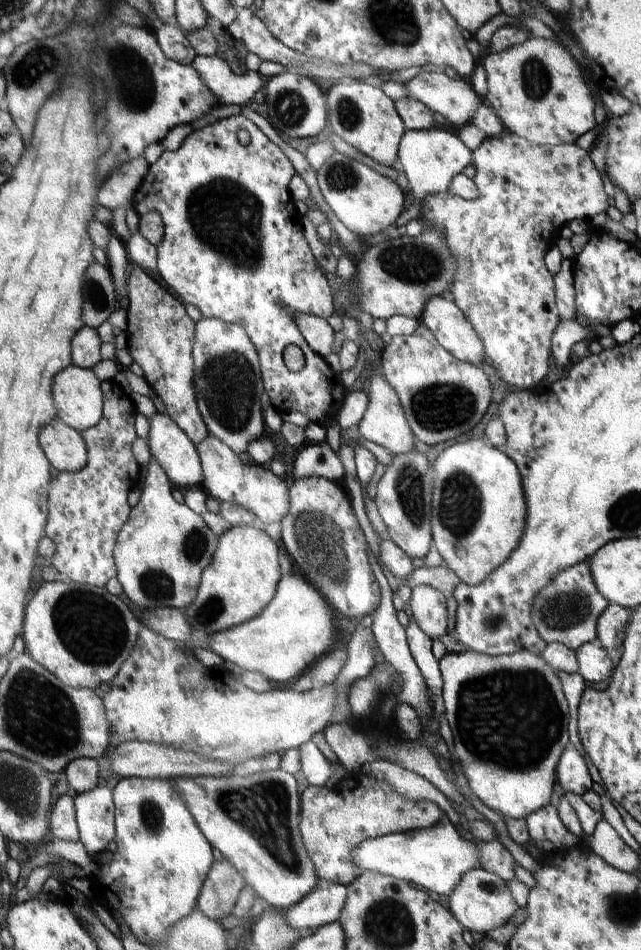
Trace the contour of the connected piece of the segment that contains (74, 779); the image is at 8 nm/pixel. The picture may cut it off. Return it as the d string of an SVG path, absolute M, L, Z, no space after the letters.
M74 759L64 770L70 793L75 796L98 786L98 763L94 759Z

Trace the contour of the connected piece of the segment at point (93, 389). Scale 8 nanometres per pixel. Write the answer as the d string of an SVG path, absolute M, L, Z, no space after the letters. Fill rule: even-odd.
M74 364L53 376L51 393L57 408L58 418L71 429L82 432L90 427L95 427L103 415L103 392L101 380L92 369L83 369Z

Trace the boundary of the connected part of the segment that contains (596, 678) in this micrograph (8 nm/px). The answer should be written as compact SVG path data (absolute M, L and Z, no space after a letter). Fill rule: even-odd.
M598 642L586 643L575 650L579 673L587 685L609 680L613 675L612 661L609 652Z

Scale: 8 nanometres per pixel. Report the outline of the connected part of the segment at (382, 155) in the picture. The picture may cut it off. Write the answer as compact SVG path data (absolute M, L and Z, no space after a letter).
M347 79L333 83L326 96L327 120L334 133L372 160L387 167L397 166L399 142L406 128L397 113L395 102L380 87L360 79Z

